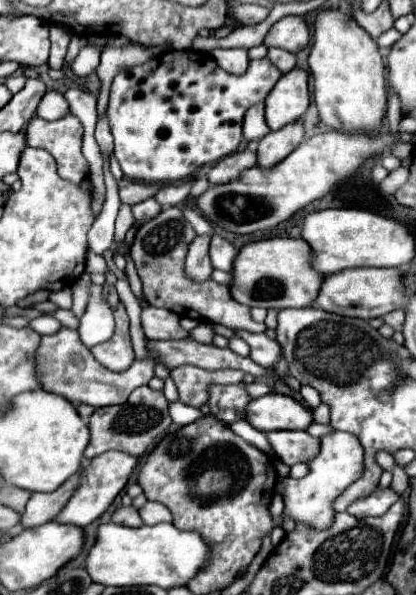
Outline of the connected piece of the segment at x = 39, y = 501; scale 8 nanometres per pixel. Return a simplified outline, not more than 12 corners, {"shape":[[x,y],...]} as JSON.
{"shape":[[77,475],[57,491],[33,493],[19,523],[51,521],[73,495]]}

